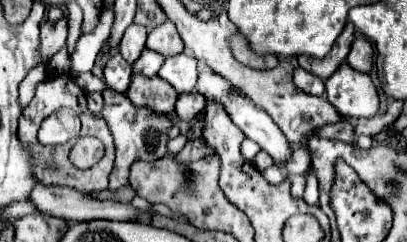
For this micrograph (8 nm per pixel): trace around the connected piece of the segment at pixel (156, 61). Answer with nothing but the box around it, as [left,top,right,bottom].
[133,49,165,77]

